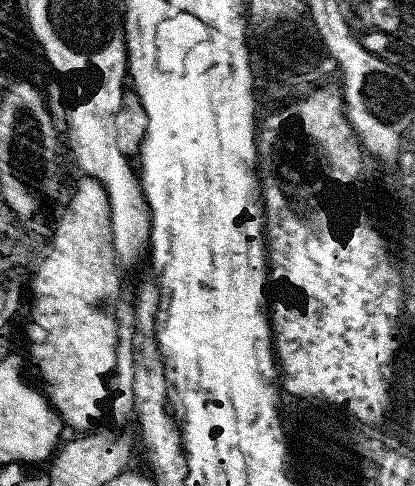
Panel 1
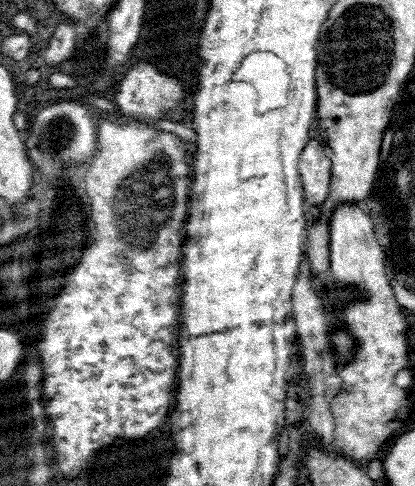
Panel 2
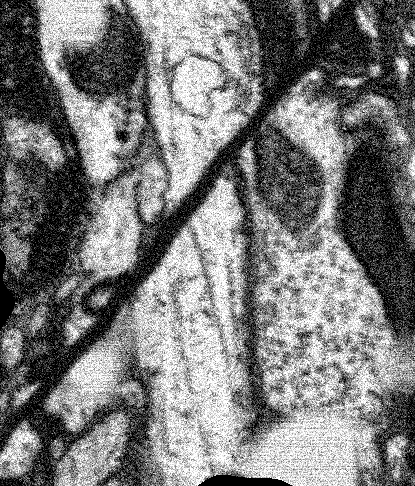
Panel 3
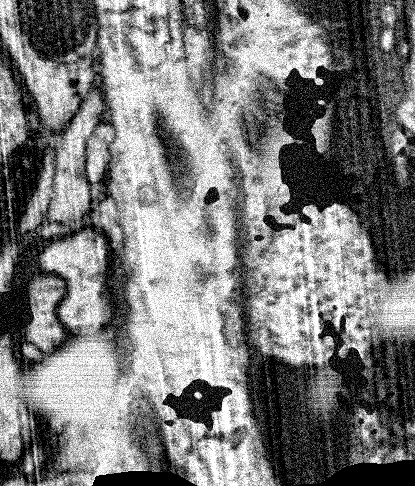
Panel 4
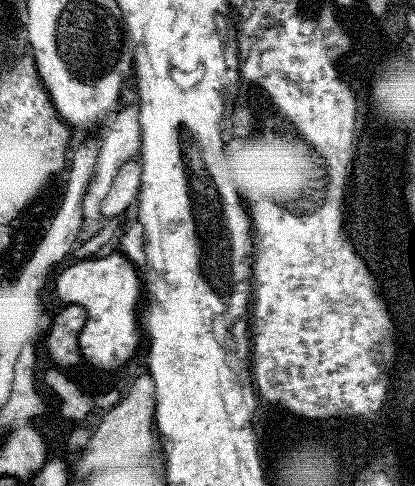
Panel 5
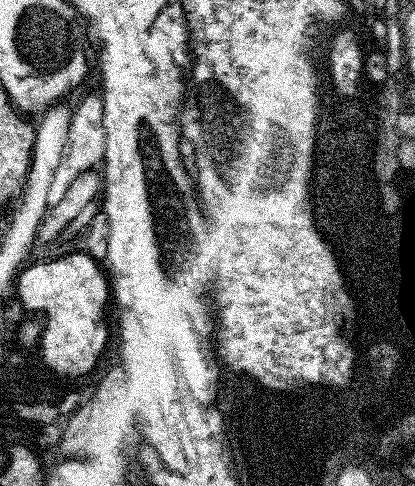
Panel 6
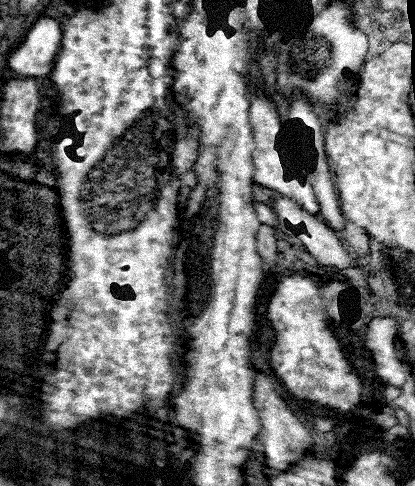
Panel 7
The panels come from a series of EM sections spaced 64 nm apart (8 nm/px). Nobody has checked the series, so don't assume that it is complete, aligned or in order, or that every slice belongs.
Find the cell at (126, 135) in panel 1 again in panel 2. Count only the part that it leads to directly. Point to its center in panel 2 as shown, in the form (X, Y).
(313, 166)

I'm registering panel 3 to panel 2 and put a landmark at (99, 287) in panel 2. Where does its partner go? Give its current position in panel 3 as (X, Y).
(336, 277)

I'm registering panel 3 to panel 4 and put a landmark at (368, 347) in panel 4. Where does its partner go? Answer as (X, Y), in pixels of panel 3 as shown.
(375, 402)

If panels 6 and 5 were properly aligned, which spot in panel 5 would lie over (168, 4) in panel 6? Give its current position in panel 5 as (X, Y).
(213, 6)

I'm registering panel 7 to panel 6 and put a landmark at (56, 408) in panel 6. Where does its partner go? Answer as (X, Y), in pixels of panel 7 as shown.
(327, 424)

